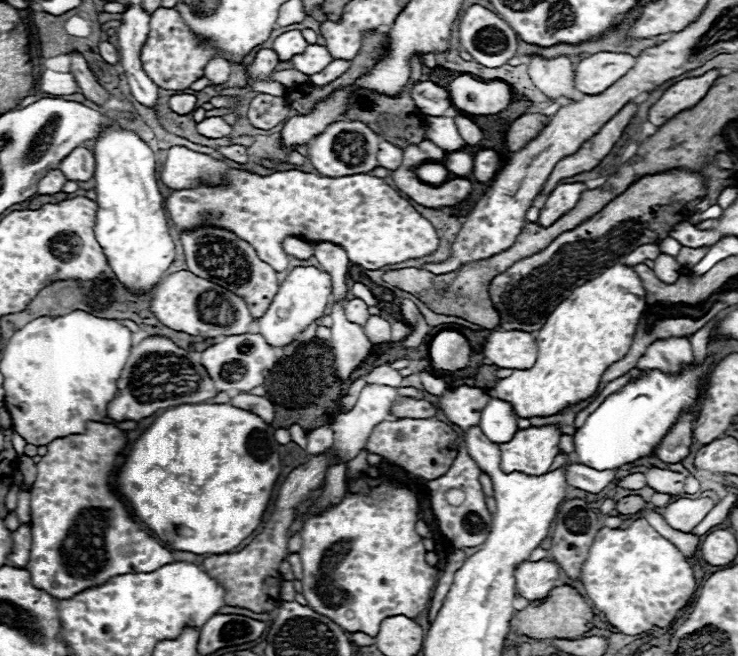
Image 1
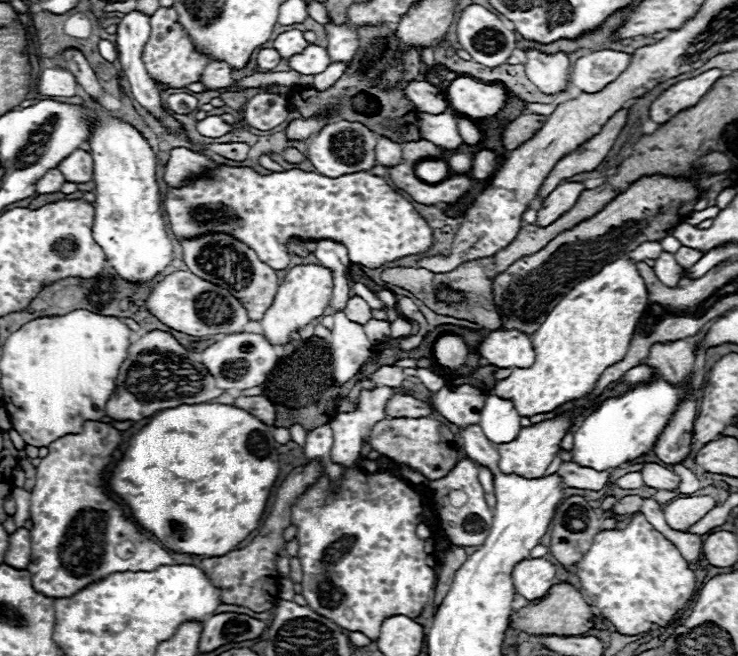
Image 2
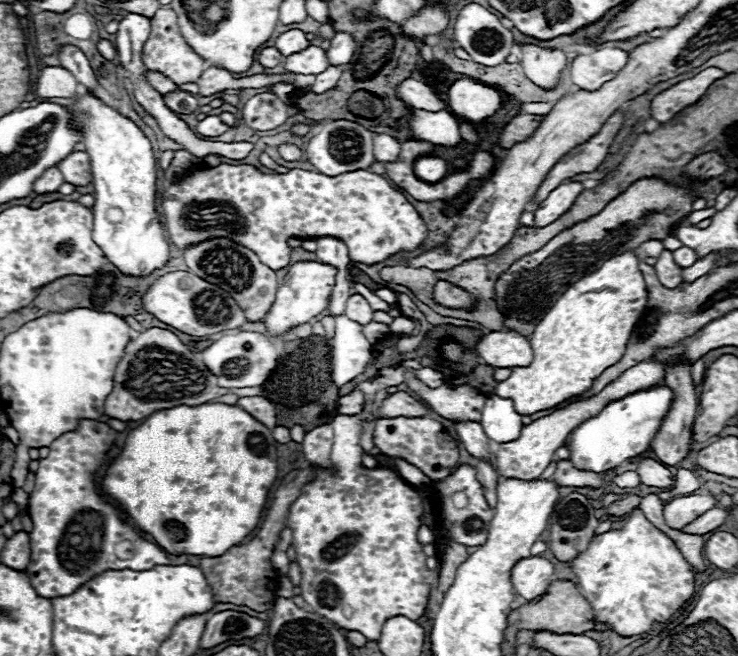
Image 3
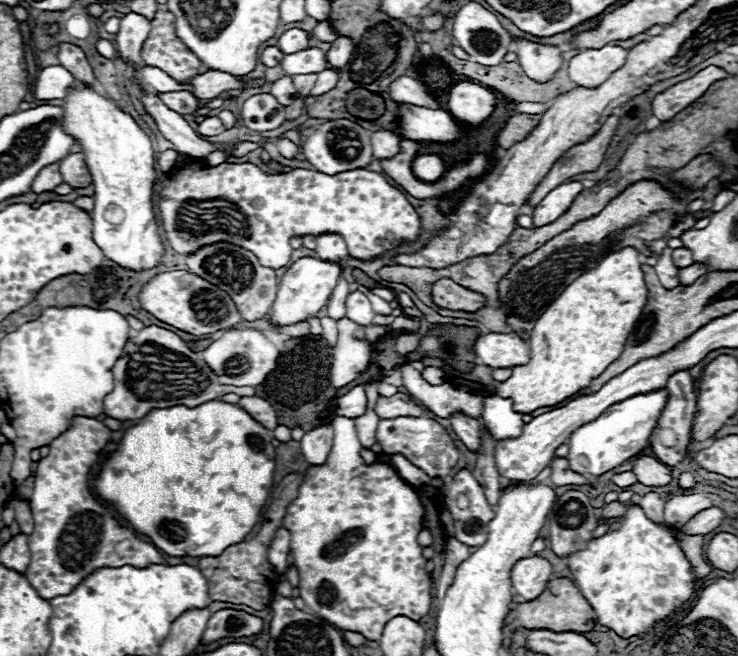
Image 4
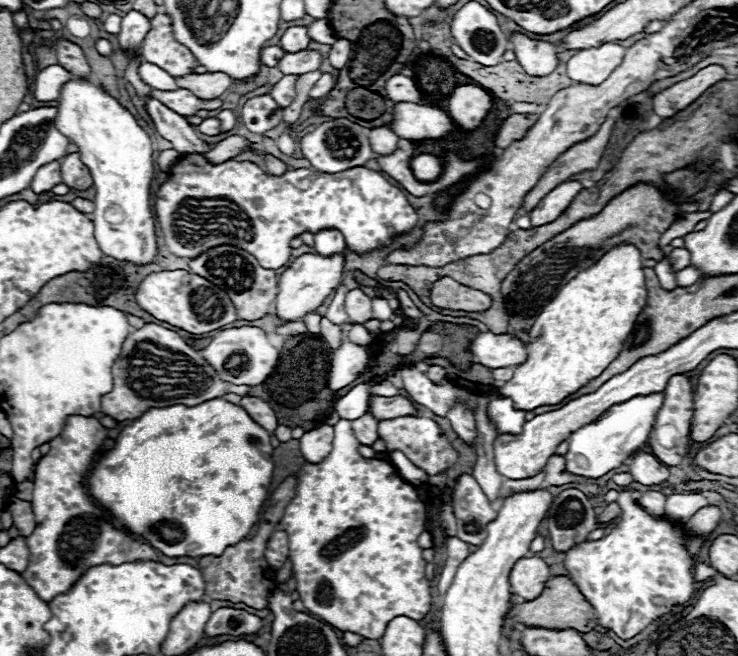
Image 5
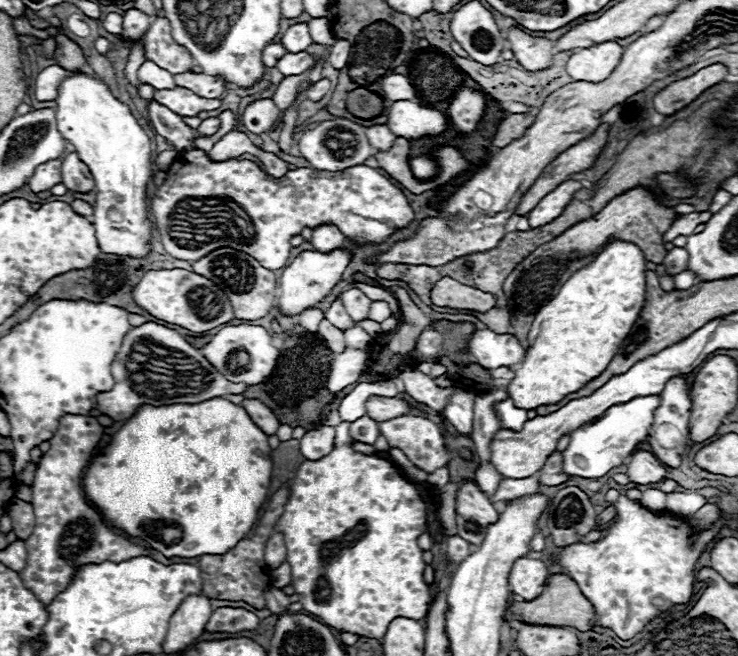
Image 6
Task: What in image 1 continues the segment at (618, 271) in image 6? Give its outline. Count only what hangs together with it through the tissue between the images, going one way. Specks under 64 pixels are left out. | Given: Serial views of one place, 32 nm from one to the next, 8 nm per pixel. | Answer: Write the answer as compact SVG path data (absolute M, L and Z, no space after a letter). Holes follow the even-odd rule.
M616 264L606 268L598 278L586 282L584 286L576 288L546 320L546 324L538 330L536 344L538 344L538 358L532 368L514 370L512 376L498 380L492 396L504 400L512 406L516 418L534 418L534 416L556 416L568 406L576 406L578 402L590 398L602 380L602 372L614 362L618 362L630 348L636 324L644 312L646 296L642 288L642 280L636 276L634 268L626 268Z

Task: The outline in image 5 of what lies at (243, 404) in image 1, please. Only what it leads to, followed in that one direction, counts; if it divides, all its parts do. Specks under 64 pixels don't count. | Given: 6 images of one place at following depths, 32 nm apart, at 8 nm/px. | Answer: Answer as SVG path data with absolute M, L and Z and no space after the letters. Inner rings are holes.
M244 396L240 400L242 408L246 408L246 412L250 412L252 420L258 422L262 428L274 432L278 428L278 420L276 420L276 414L274 410L270 408L270 404L266 404L264 400L260 398L254 398L254 396Z

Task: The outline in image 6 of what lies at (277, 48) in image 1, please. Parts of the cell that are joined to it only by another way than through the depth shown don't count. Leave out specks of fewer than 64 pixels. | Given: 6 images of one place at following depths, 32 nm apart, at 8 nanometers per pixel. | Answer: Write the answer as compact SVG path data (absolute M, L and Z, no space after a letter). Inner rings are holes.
M294 24L294 26L290 26L284 32L280 44L288 52L302 52L302 50L306 50L312 44L312 38L310 38L310 32L308 32L308 24Z

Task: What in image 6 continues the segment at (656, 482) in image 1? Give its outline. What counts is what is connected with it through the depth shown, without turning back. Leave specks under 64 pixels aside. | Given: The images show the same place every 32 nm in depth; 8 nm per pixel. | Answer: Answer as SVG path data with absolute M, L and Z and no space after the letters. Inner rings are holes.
M636 450L634 454L630 454L626 466L628 466L630 480L638 484L654 484L666 478L666 468L658 462L654 454L644 450Z

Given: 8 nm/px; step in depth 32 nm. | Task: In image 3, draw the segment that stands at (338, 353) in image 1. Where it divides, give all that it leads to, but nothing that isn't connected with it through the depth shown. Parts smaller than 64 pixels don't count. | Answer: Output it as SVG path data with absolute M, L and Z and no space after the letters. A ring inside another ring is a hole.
M344 314L334 318L336 330L332 338L332 380L336 386L342 386L364 372L366 364L370 362L372 344L366 340L358 322L348 320Z

